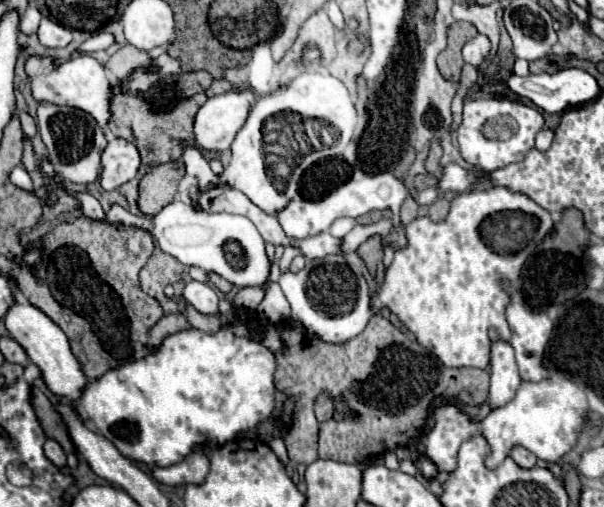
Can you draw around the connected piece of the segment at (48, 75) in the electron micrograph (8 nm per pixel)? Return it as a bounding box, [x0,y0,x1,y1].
[25,55,111,129]

